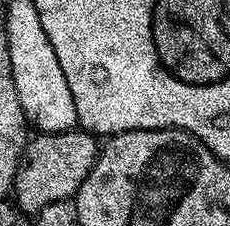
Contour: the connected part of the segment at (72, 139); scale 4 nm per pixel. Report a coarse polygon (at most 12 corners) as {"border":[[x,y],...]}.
{"border":[[75,127],[33,136],[16,185],[56,181],[43,203],[75,198],[96,162],[98,141]]}

